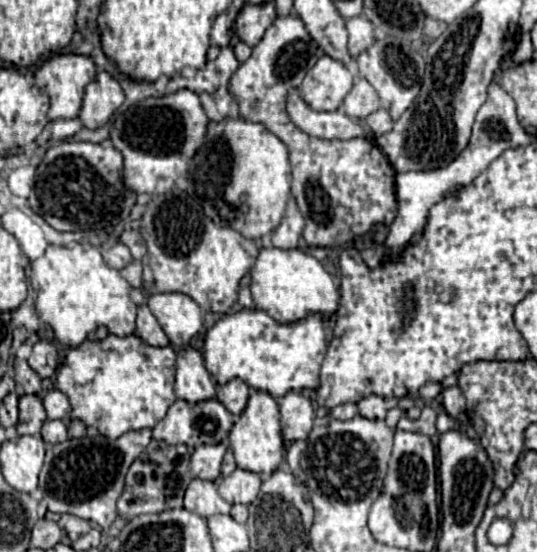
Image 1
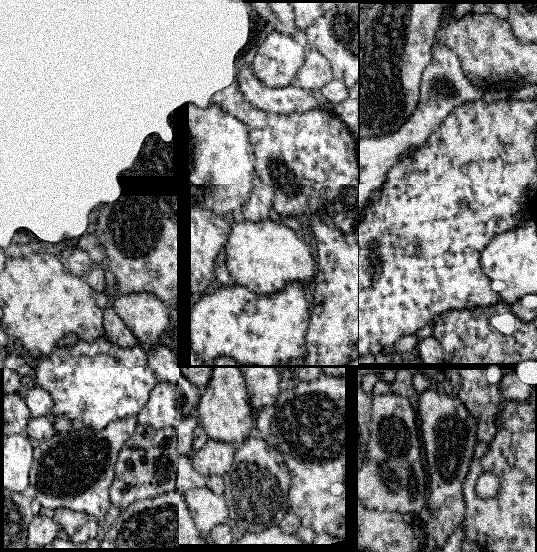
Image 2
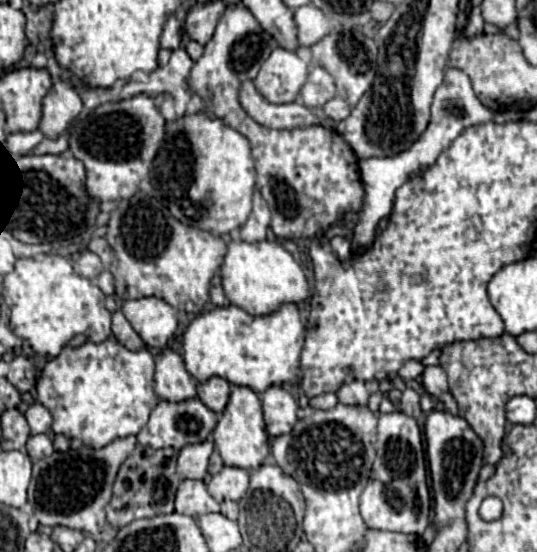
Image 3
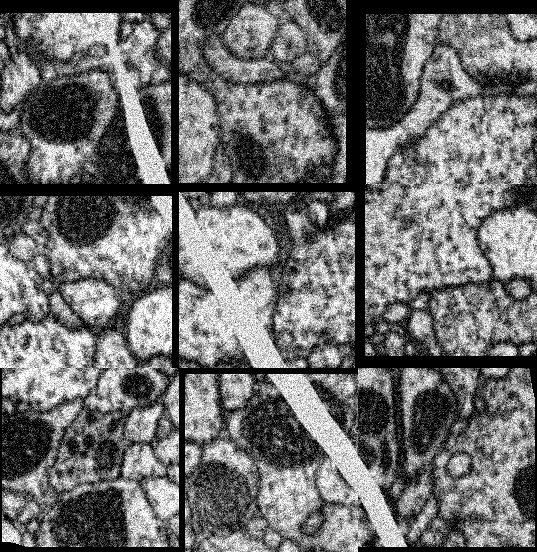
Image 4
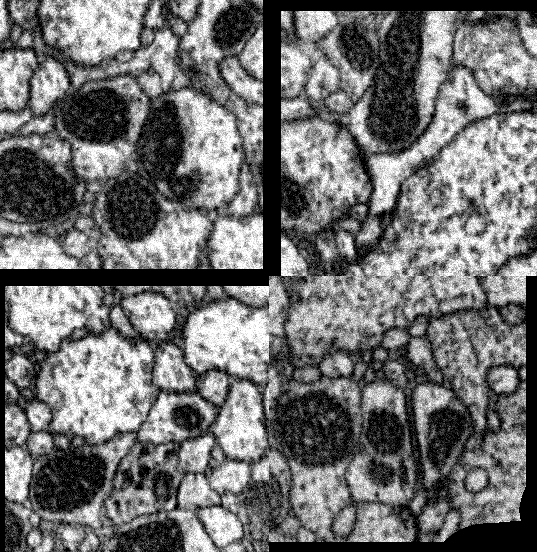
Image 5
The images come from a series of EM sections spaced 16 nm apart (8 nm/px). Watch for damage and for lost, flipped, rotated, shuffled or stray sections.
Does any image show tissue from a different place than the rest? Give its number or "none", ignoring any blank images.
none

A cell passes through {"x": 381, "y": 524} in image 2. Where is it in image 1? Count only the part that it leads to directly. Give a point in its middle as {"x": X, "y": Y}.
{"x": 343, "y": 464}

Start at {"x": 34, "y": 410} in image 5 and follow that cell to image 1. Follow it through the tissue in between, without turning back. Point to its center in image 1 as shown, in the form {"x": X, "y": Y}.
{"x": 58, "y": 406}

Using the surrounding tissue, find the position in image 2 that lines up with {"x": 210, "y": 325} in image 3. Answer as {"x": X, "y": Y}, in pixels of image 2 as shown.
{"x": 215, "y": 304}

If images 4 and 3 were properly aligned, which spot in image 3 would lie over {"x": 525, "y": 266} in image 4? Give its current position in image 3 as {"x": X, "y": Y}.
{"x": 536, "y": 321}

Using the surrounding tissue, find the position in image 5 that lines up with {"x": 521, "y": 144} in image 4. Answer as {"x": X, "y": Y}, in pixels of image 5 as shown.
{"x": 535, "y": 162}

